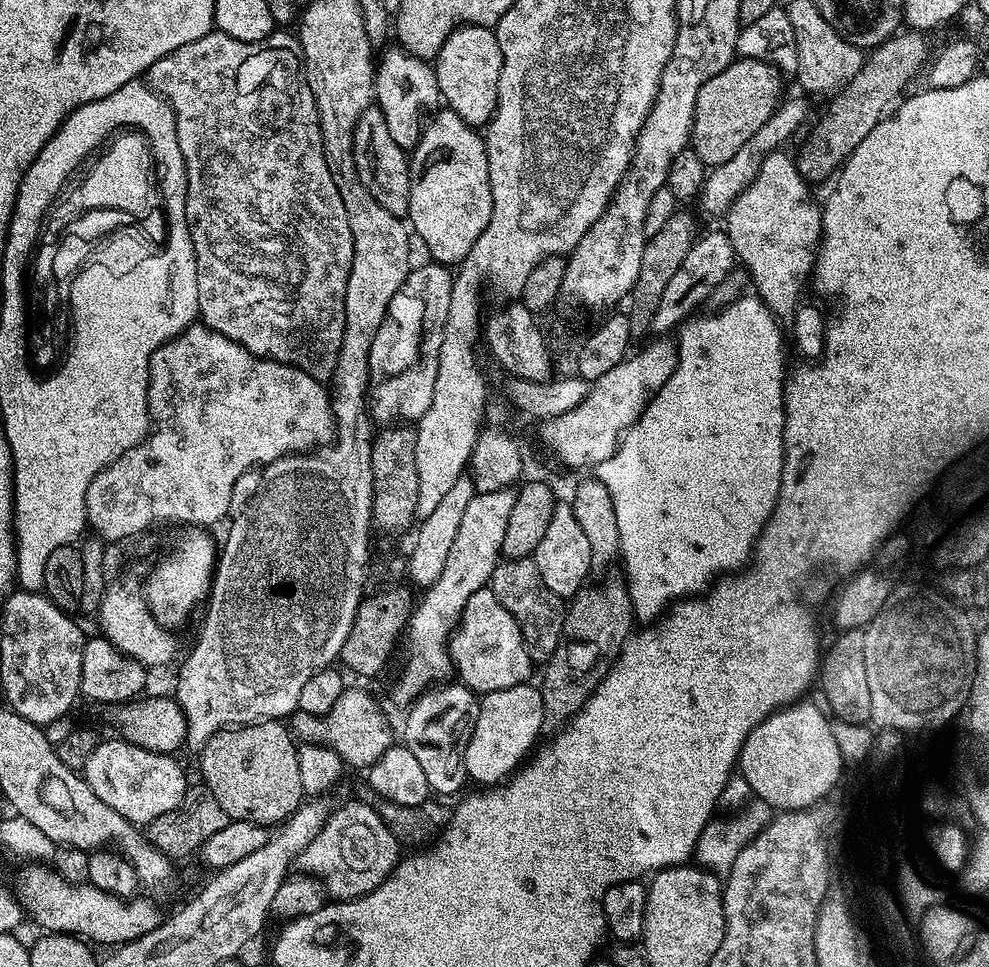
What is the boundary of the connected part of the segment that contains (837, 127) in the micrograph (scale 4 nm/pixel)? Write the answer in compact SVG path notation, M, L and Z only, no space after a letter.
M900 30L867 53L864 65L858 70L858 74L854 74L854 78L850 78L850 82L831 97L833 100L826 110L827 113L817 122L800 150L802 157L798 156L796 161L799 172L803 174L805 180L815 182L829 175L830 178L857 148L858 143L870 134L870 130L874 130L874 126L885 115L884 107L888 103L891 105L897 99L896 92L902 91L907 86L908 80L914 79L919 70L921 73L929 61L928 40L924 36L927 35L920 30Z

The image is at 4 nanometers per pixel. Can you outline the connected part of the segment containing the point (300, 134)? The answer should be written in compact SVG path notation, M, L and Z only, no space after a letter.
M213 30L158 58L148 67L146 80L151 91L157 92L163 100L168 101L176 119L178 150L182 150L188 179L186 218L198 270L199 319L207 328L212 328L231 340L237 340L256 356L276 360L279 364L292 364L317 378L331 377L344 337L344 299L350 266L354 262L354 238L350 234L346 206L342 206L342 194L338 194L338 186L334 186L334 178L330 178L330 166L326 166L320 115L316 109L314 94L310 94L310 86L304 77L299 39L293 33L291 36L288 30L274 30L264 40L239 40L225 32Z

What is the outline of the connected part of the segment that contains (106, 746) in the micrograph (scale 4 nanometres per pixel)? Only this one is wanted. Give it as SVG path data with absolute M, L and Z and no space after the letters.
M101 739L82 770L84 781L102 802L106 802L106 806L118 810L122 818L137 826L146 826L158 818L158 814L166 814L166 810L174 810L174 806L182 802L190 781L184 777L184 768L175 760L175 755L151 752L126 739L115 739Z

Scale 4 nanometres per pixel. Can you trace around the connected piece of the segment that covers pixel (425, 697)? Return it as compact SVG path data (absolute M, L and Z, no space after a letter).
M459 682L441 683L435 690L424 692L407 709L403 743L421 764L428 787L435 795L437 792L440 796L452 796L466 784L468 771L464 755L479 709L477 693Z

